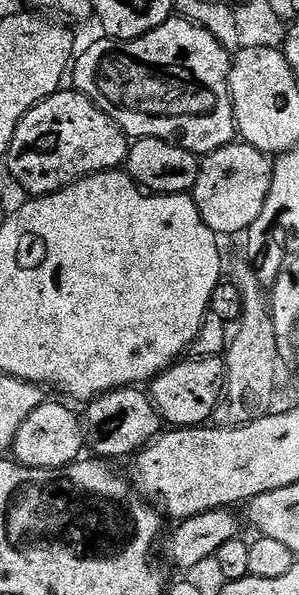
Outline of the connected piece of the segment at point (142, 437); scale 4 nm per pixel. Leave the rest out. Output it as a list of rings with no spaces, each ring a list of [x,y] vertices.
[[[135,386],[116,388],[96,396],[81,412],[83,438],[88,449],[92,448],[94,455],[99,458],[132,457],[144,448],[156,436],[160,435],[163,420],[158,407],[150,400],[150,395]]]

